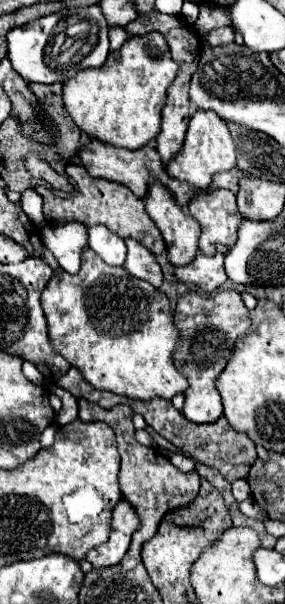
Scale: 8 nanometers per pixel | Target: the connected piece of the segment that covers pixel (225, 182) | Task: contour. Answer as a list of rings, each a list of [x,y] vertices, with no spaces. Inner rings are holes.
[[[234,168],[232,172],[220,172],[214,176],[212,188],[230,188],[232,192],[238,192],[238,180],[246,176],[244,172],[240,172],[238,168]]]

